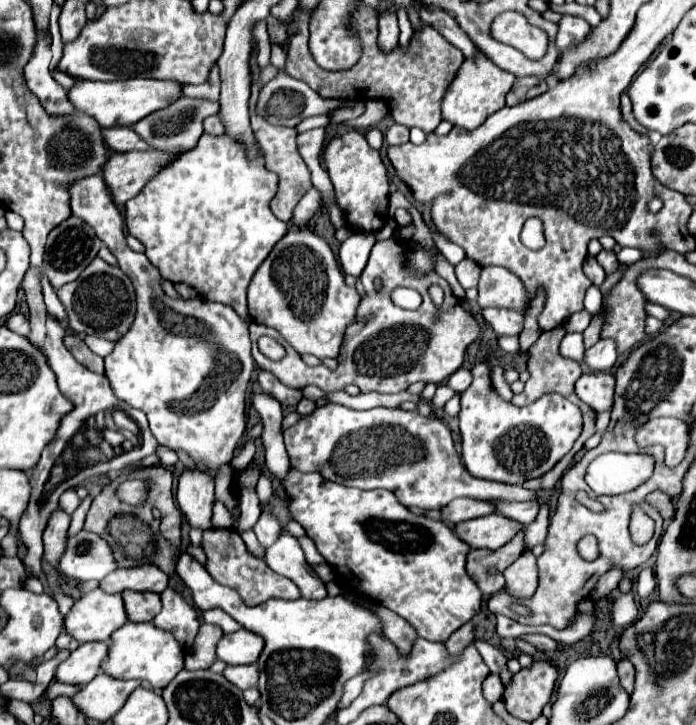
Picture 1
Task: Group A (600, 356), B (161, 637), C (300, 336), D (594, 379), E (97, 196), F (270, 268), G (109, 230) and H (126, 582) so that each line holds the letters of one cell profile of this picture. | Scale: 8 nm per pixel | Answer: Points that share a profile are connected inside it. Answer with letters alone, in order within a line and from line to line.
A
B
C F
D
E G
H

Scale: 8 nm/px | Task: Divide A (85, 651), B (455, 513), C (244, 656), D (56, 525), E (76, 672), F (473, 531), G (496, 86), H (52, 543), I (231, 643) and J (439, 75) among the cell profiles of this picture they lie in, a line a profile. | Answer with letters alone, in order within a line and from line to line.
A E
B
C I
D H
F
G
J

